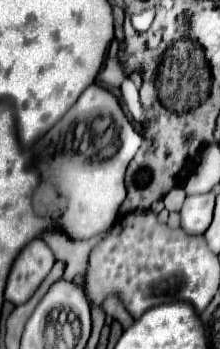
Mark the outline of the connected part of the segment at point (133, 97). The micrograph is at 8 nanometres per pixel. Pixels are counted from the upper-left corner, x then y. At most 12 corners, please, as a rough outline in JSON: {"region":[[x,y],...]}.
{"region":[[124,77],[120,89],[134,121],[144,119],[138,87]]}

